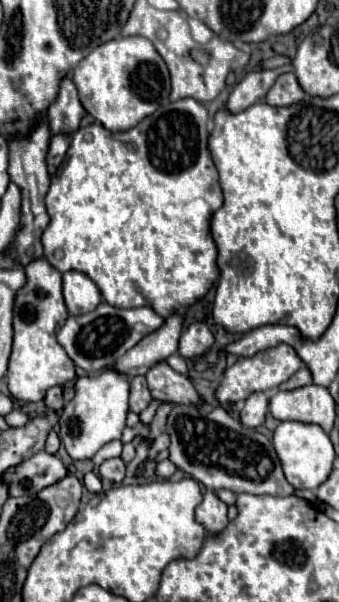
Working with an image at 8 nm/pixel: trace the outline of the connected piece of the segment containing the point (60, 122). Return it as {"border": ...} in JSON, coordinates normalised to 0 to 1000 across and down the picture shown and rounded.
{"border":[[[186,130],[174,140],[174,156],[139,183],[150,223],[174,223],[174,219],[215,223],[233,213],[233,199],[245,189],[251,183],[233,169],[221,140],[204,130]]]}

